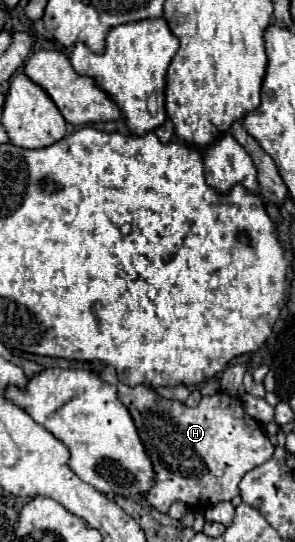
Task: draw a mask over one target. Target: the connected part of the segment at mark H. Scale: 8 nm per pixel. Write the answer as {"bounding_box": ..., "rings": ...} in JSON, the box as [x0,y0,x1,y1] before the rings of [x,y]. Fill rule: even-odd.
{"bounding_box":[101,366,275,514],"rings":[[[105,366],[105,370],[101,372],[101,380],[117,386],[119,400],[131,412],[131,418],[143,440],[143,446],[147,448],[147,456],[155,468],[155,484],[149,488],[149,492],[145,492],[145,500],[163,514],[167,514],[169,506],[177,500],[187,504],[189,508],[209,508],[223,500],[231,500],[233,496],[239,494],[237,484],[241,482],[241,478],[249,470],[261,466],[263,462],[267,462],[273,456],[275,448],[271,446],[269,438],[265,436],[263,426],[255,418],[245,414],[239,398],[233,398],[225,392],[217,392],[213,396],[203,396],[199,406],[189,408],[183,402],[159,396],[153,388],[149,388],[145,384],[127,386],[127,384],[119,382],[119,378],[111,366]]]}

